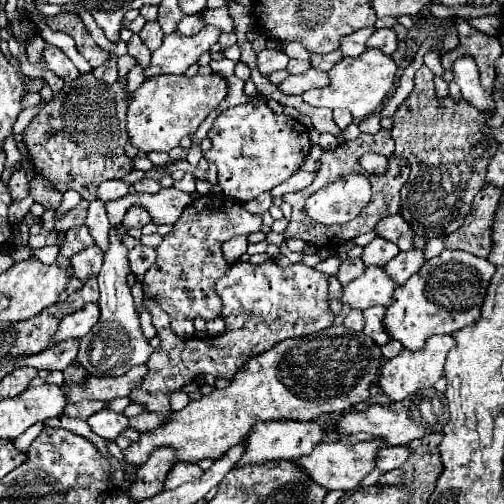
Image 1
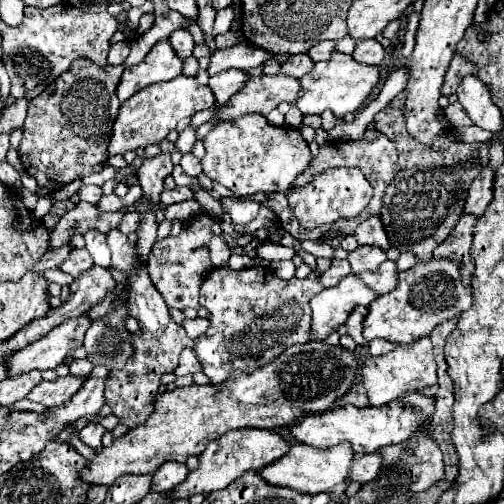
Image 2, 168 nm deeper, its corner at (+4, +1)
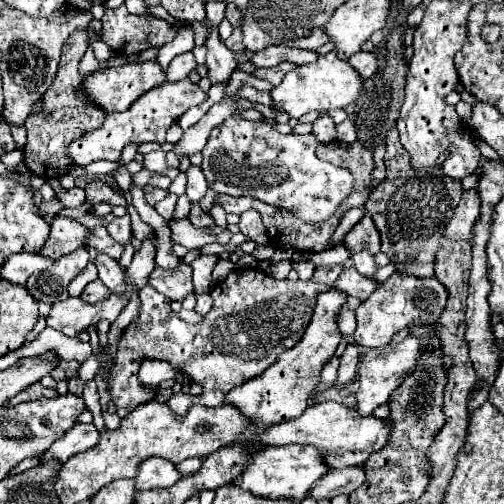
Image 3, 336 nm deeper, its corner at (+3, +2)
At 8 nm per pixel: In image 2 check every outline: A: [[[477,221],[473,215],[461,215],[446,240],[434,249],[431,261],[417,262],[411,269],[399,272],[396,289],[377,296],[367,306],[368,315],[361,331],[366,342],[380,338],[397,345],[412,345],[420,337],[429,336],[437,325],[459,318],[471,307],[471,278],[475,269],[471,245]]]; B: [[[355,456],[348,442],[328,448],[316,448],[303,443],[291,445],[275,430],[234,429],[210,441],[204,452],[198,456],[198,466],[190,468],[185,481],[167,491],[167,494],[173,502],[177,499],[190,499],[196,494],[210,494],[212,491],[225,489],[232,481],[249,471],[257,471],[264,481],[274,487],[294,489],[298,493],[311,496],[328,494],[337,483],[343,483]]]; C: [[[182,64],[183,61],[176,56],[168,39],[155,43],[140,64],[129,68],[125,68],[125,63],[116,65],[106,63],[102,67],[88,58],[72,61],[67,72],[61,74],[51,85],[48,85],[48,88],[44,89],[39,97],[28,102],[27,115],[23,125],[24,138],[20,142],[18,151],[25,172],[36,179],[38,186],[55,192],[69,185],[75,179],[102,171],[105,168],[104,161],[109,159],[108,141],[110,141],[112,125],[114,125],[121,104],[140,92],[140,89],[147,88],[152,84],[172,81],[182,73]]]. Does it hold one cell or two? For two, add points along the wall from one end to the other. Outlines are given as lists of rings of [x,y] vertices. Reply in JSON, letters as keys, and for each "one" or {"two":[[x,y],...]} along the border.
{"A":{"two":[[433,258],[453,260],[459,266],[462,282],[470,286]]},"B":{"two":[[291,445],[281,456],[256,470]]},"C":{"two":[[124,67],[119,83],[115,87],[115,94],[120,104]]}}

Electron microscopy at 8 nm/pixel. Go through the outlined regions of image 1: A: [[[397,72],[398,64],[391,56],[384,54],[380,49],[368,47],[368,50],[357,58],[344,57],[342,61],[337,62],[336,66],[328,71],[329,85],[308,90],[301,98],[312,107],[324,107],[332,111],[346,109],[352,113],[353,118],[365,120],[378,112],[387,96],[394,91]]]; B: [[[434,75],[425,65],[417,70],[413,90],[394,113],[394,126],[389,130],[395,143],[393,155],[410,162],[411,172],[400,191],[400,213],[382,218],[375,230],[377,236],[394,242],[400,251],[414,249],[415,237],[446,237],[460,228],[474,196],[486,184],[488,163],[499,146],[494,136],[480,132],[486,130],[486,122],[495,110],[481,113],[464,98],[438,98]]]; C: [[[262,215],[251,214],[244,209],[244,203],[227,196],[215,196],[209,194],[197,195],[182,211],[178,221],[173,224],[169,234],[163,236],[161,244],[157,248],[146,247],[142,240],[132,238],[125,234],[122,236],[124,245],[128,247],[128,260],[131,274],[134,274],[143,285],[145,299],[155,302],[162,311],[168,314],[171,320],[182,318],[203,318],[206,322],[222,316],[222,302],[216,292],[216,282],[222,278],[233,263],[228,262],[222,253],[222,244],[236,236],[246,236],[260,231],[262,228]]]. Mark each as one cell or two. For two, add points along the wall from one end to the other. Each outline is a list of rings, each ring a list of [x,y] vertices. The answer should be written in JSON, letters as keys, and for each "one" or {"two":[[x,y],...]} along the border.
{"A":"one","B":{"two":[[399,213],[408,225],[415,236]]},"C":{"two":[[155,249],[156,257],[142,275],[141,281]]}}

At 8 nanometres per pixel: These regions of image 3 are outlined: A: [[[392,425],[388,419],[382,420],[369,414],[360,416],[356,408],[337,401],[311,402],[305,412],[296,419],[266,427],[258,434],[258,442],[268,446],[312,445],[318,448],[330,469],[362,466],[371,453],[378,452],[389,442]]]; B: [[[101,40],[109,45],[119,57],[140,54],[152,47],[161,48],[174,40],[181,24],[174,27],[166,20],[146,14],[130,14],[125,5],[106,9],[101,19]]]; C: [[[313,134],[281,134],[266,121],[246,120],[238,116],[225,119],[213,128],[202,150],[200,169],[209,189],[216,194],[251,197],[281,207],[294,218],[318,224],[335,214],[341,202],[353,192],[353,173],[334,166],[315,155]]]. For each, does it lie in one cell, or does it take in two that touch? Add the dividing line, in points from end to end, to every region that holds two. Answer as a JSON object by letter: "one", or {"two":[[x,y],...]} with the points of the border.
{"A":"one","B":"one","C":"one"}

